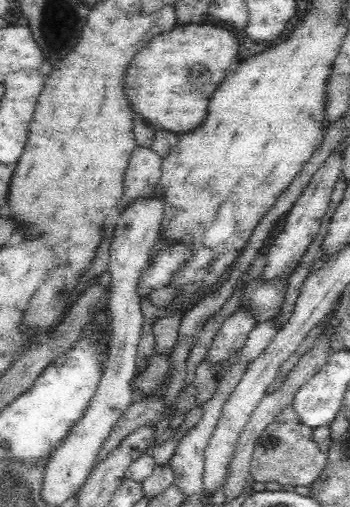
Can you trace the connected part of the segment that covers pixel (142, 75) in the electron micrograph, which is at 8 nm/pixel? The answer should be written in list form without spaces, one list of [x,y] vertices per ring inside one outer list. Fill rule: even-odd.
[[[196,21],[176,26],[170,32],[161,33],[149,41],[132,59],[126,73],[126,95],[134,113],[140,113],[144,117],[142,122],[155,130],[170,131],[178,135],[196,130],[206,116],[210,93],[224,79],[232,57],[237,55],[238,43],[235,36],[230,30]],[[190,69],[206,69],[210,75],[210,81],[206,83],[206,87],[202,85],[198,93],[188,85]]]

